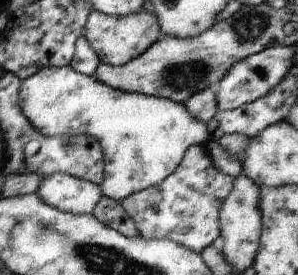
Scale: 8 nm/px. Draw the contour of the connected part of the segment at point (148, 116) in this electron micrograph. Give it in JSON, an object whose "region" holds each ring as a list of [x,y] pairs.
{"region":[[[69,66],[44,67],[34,75],[26,77],[20,85],[18,103],[32,126],[46,137],[75,137],[78,134],[95,137],[101,145],[103,160],[108,166],[107,176],[100,185],[101,192],[119,202],[133,193],[162,183],[176,171],[188,147],[205,145],[209,137],[206,124],[192,118],[184,104],[168,98],[120,91]]]}

